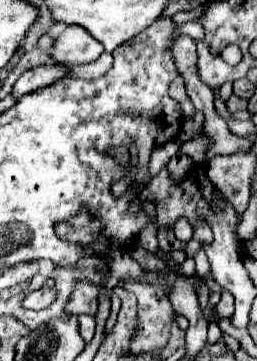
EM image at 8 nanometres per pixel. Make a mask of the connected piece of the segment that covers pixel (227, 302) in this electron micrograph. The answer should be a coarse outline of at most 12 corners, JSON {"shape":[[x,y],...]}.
{"shape":[[221,291],[223,299],[217,303],[219,317],[233,313],[233,295]]}

